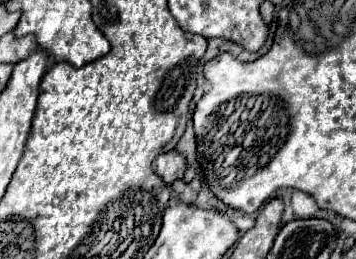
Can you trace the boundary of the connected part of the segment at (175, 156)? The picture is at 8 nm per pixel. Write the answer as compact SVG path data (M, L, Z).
M168 151L162 153L154 159L154 171L166 181L166 183L174 183L176 179L184 177L186 171L186 159L182 157L182 153L178 151Z

